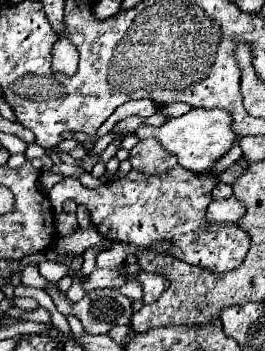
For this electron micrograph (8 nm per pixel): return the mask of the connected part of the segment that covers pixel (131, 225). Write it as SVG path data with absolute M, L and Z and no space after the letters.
M173 167L165 177L143 177L143 173L129 173L123 179L105 183L97 189L87 189L75 177L65 177L47 193L55 215L63 211L63 203L73 199L89 207L95 229L111 239L129 245L151 245L155 241L171 239L175 243L173 257L201 265L205 269L225 273L241 265L249 249L249 235L233 223L211 225L205 221L205 211L211 201L211 189L217 185L219 175L215 171L193 173L181 167Z

